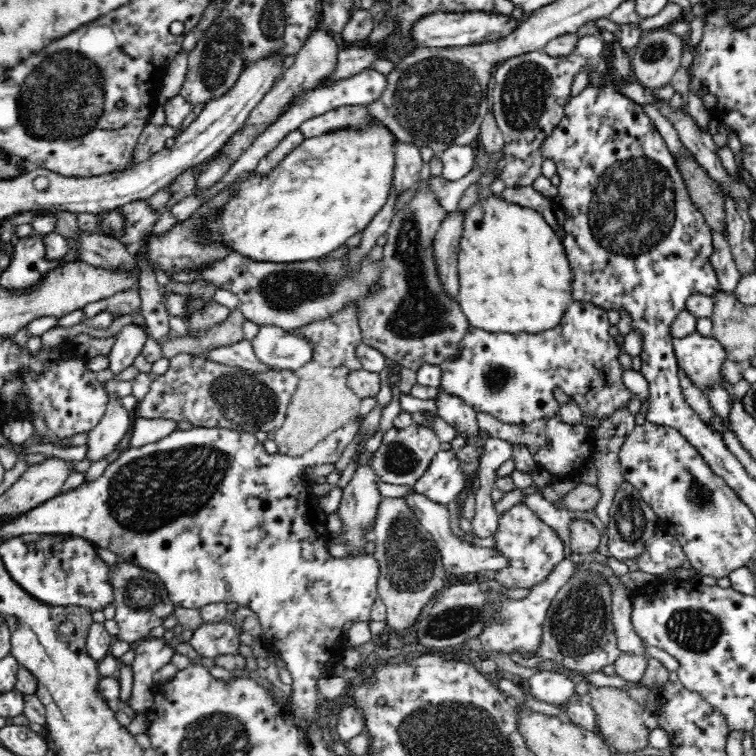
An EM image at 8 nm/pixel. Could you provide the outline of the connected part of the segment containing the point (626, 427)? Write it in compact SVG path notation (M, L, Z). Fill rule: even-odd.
M628 407L615 410L604 421L600 420L600 425L593 430L592 434L592 454L589 462L597 468L597 476L599 478L597 487L600 489L601 494L601 499L594 511L607 529L608 522L610 521L610 508L612 507L612 503L614 503L619 484L622 484L622 481L626 481L621 471L619 450L624 444L626 437L636 428L634 418L634 413Z

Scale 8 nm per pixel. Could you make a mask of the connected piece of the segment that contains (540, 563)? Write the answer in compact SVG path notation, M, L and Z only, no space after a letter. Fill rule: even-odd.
M523 502L517 503L499 516L499 526L494 535L496 536L494 548L509 558L509 566L500 571L483 572L480 577L484 580L500 581L507 585L507 589L531 589L542 584L548 578L548 574L552 574L552 570L566 559L563 542L557 532L539 520Z

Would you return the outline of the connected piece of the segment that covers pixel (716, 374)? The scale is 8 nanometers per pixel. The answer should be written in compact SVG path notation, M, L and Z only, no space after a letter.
M694 329L682 338L676 337L672 346L679 369L684 369L688 378L704 392L707 393L707 388L716 382L725 389L729 387L721 377L721 366L727 356L714 337L704 336Z

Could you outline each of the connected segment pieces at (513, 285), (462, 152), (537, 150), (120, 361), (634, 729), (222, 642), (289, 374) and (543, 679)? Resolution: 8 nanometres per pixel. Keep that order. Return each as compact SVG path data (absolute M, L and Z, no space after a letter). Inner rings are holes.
M492 193L464 212L462 228L457 256L461 289L458 301L469 324L488 332L510 334L540 333L558 325L568 304L574 302L573 274L562 239L542 214Z
M452 145L439 153L444 164L441 176L446 180L460 180L474 169L476 158L471 145Z
M536 50L510 58L498 66L493 75L496 84L492 90L492 113L505 142L502 148L505 168L497 177L504 181L506 187L530 186L538 176L542 176L544 140L564 118L574 76L589 64L590 60L572 53L553 58Z
M136 323L122 328L120 334L115 338L112 350L107 354L109 368L113 374L111 380L117 380L115 374L132 365L135 358L140 356L147 336L148 332Z
M589 685L591 705L597 716L597 728L604 742L613 752L627 753L636 749L648 747L650 732L644 725L646 714L640 704L632 699L624 689L616 687L595 687Z
M203 622L187 640L202 657L212 658L225 654L236 655L241 646L240 630L232 623Z
M188 353L173 356L164 374L151 377L149 392L136 406L140 418L188 420L194 427L228 427L252 434L270 432L284 424L286 408L298 386L298 375L288 369L256 373Z
M537 671L528 679L528 682L531 694L536 699L555 704L563 709L568 698L576 693L574 682L558 671Z

